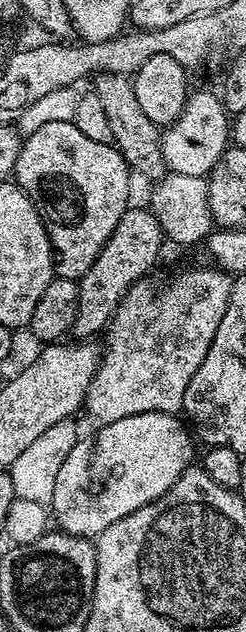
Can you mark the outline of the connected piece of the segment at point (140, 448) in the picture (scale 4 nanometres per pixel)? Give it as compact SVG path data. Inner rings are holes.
M161 411L138 413L130 417L122 417L122 421L97 426L97 431L93 435L86 436L85 439L84 436L77 438L74 449L70 449L66 461L62 461L62 469L58 469L58 478L54 481L50 515L55 526L65 531L67 535L95 540L96 536L110 529L114 521L122 521L122 517L130 517L134 509L142 509L142 505L150 505L150 501L165 495L174 485L174 481L178 481L178 477L182 477L182 473L193 466L193 436L185 420L176 418L180 417L175 414L167 415Z

